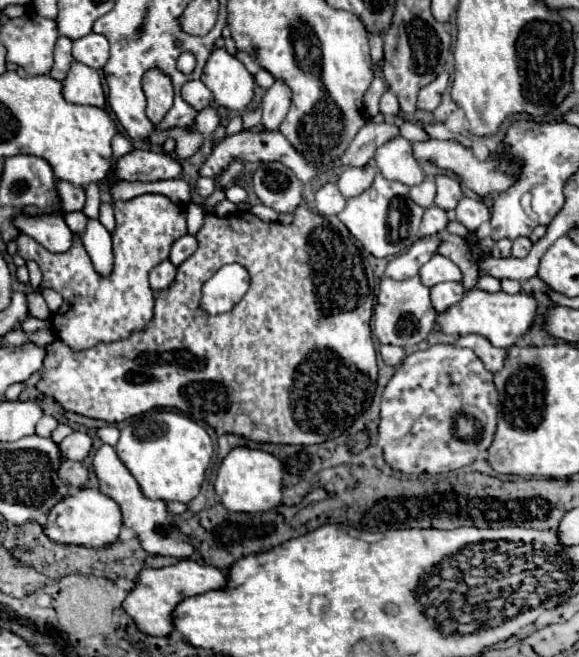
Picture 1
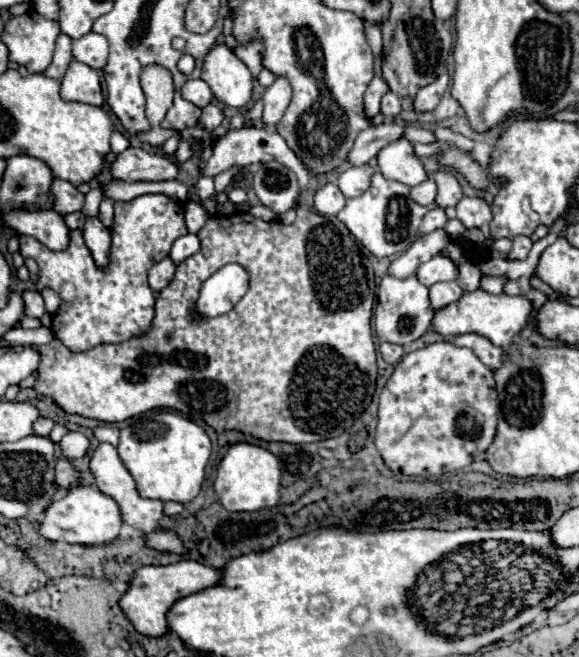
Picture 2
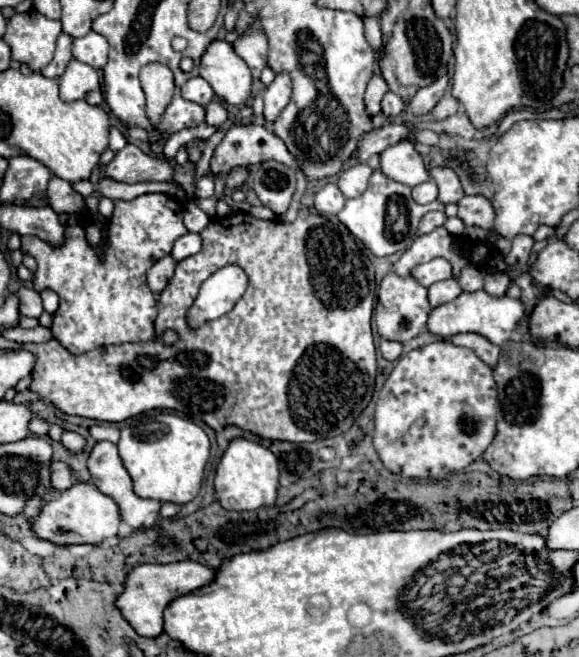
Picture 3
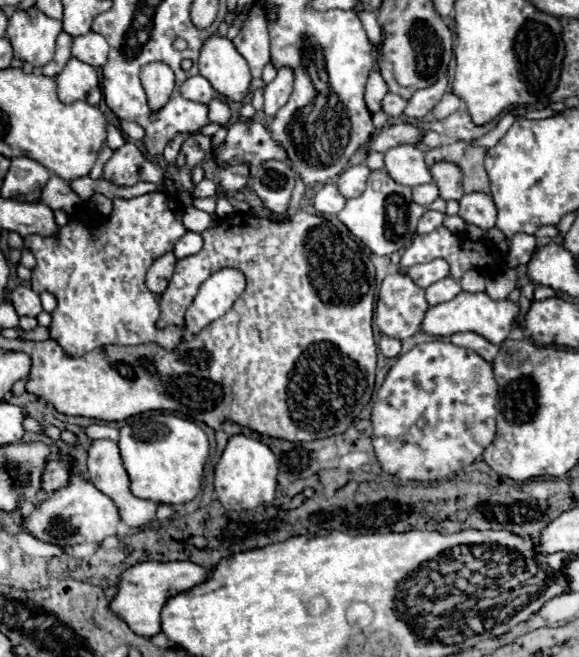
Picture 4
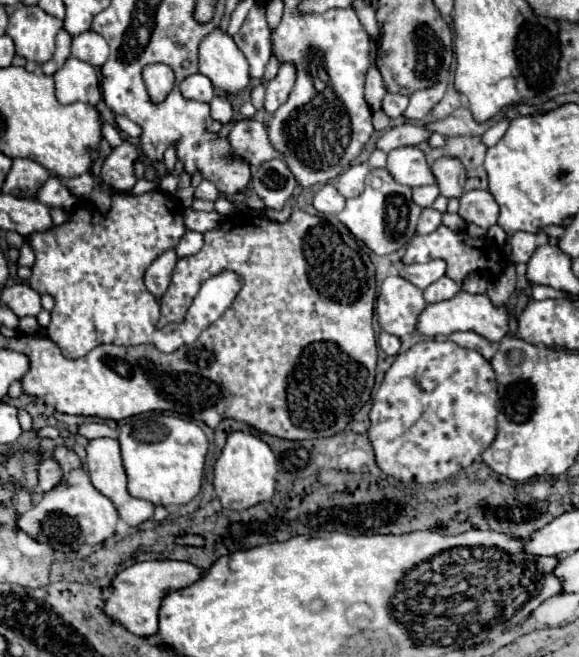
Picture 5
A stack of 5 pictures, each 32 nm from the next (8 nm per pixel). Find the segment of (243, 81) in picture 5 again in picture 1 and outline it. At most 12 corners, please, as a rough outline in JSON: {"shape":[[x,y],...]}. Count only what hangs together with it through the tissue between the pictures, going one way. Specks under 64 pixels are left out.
{"shape":[[226,48],[212,50],[200,80],[218,106],[240,112],[254,78]]}

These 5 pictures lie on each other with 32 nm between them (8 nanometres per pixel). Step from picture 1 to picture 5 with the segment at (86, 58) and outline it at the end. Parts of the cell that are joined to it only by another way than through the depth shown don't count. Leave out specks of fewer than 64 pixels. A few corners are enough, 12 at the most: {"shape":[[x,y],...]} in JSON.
{"shape":[[96,32],[72,38],[72,56],[92,66],[108,60],[108,44]]}

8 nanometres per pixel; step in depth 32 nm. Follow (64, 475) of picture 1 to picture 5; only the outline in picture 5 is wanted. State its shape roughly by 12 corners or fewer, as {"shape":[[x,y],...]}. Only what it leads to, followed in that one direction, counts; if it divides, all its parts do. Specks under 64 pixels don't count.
{"shape":[[40,460],[34,494],[52,490],[62,474],[54,460]]}

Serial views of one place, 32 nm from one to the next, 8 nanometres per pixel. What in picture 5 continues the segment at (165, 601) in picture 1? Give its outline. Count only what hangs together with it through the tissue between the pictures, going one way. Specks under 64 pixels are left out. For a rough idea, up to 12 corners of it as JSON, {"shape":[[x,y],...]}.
{"shape":[[136,562],[114,576],[104,616],[142,638],[158,630],[162,596],[202,570]]}

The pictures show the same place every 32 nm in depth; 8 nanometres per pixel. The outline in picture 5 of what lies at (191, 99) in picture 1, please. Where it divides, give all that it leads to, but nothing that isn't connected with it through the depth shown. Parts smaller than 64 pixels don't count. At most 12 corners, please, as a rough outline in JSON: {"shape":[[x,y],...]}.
{"shape":[[204,74],[180,84],[182,96],[198,102],[214,98],[214,86]]}

